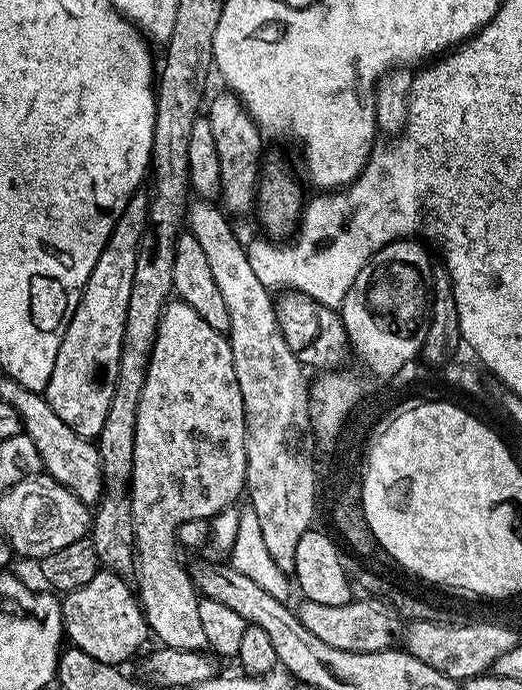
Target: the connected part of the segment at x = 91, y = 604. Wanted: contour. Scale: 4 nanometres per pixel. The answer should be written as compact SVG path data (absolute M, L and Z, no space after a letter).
M101 570L86 582L86 586L78 586L78 590L67 593L63 597L60 609L64 615L64 635L70 641L71 647L81 648L90 658L98 658L98 662L123 665L123 660L128 660L147 640L150 640L148 623L133 585L117 572Z

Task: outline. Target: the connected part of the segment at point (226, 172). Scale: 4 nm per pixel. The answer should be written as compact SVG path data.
M221 90L207 105L206 115L214 142L218 149L218 167L222 173L219 199L224 200L223 207L229 213L252 212L256 207L256 194L260 186L262 161L265 159L265 137L254 122L254 118L245 110L244 103L227 90Z

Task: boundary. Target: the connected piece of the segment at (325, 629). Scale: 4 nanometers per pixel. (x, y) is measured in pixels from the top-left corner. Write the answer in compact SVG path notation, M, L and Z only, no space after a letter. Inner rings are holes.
M353 598L349 604L342 606L322 606L322 602L310 602L301 599L300 608L295 609L297 618L310 630L318 634L322 642L338 650L351 652L385 652L397 643L402 632L402 621L387 604L380 600L358 600Z

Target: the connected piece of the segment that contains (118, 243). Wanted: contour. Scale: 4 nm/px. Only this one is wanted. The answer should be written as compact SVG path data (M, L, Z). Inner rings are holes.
M138 190L117 218L102 254L98 254L98 262L94 262L94 270L90 270L90 278L82 290L74 318L70 318L62 346L58 346L58 358L54 358L50 382L42 393L50 410L54 410L54 414L74 430L74 434L90 441L102 434L106 413L110 410L110 398L114 398L126 326L126 306L130 306L130 282L134 282L136 251L148 221L148 198L147 191Z

